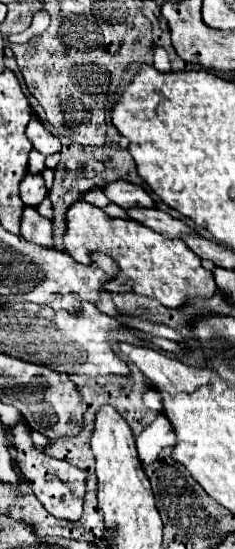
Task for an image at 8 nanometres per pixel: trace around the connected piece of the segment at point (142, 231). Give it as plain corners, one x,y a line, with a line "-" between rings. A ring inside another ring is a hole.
87,202
71,204
65,224
65,252
77,262
91,262
91,252
109,254
117,262
119,272
111,280
111,292
133,290
137,294
157,298
169,308
181,306
187,296
211,296
215,292
213,272
201,266
201,258
189,250
183,240
167,240
135,220
111,218
101,208
95,208

